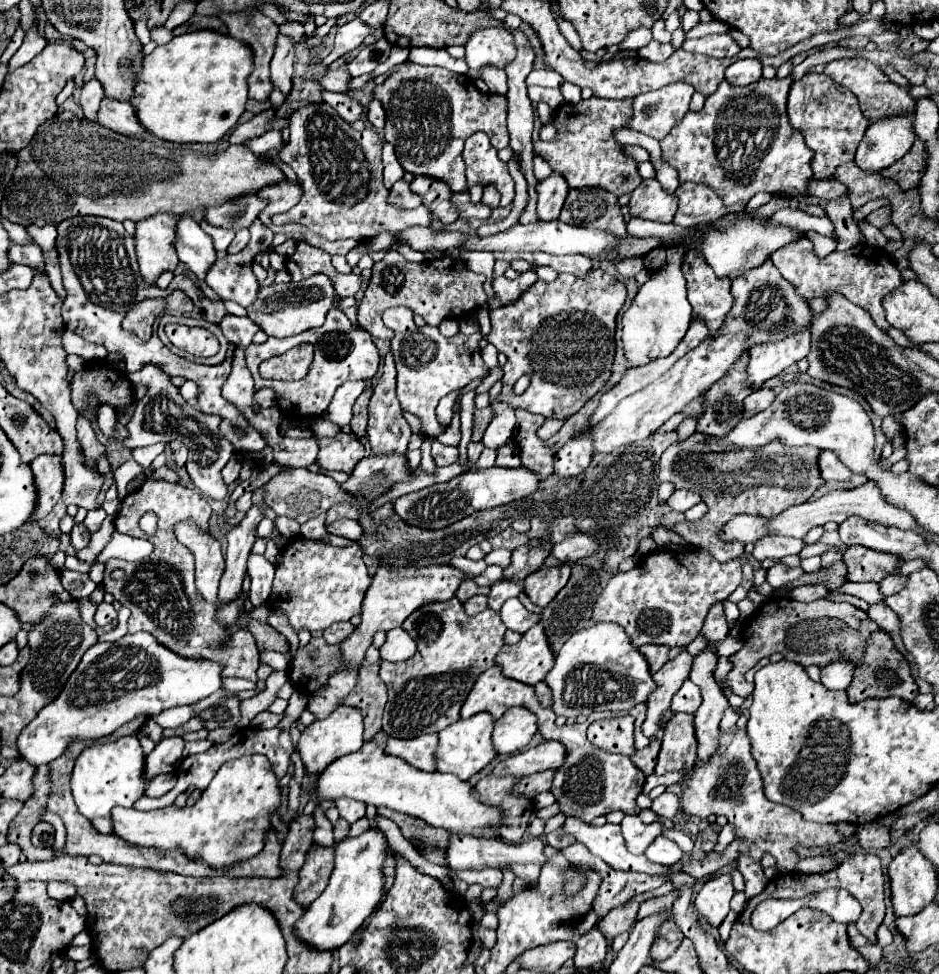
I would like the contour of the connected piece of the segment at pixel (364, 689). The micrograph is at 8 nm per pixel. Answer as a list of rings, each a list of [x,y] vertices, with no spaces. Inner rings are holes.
[[[364,662],[360,668],[360,680],[356,688],[346,696],[346,706],[356,706],[364,714],[364,740],[372,738],[380,730],[380,720],[382,712],[386,706],[386,684],[378,676],[380,664],[370,664]]]

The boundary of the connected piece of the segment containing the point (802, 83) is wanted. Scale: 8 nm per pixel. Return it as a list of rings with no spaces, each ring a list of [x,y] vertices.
[[[804,74],[798,82],[790,86],[788,94],[788,120],[794,126],[794,130],[802,132],[806,146],[814,152],[812,158],[812,172],[814,178],[828,180],[838,166],[846,162],[854,162],[856,148],[870,126],[870,120],[862,114],[858,100],[854,94],[840,92],[838,84],[828,78],[826,74]]]

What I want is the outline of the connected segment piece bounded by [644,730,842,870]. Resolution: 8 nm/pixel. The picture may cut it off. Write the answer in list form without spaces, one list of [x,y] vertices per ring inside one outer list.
[[[736,730],[736,734],[724,734],[720,736],[720,750],[710,758],[710,762],[694,768],[694,772],[682,774],[682,772],[670,772],[664,776],[650,774],[644,784],[644,794],[648,794],[658,784],[670,786],[674,782],[682,784],[682,810],[698,816],[708,818],[712,814],[726,816],[728,822],[736,826],[736,836],[744,838],[744,846],[740,852],[750,852],[754,860],[760,860],[764,852],[770,852],[776,858],[778,868],[782,870],[794,870],[794,866],[800,862],[800,856],[796,852],[798,846],[804,848],[828,848],[842,840],[842,836],[836,832],[832,824],[816,824],[806,822],[796,810],[784,804],[774,804],[764,796],[762,778],[756,768],[756,762],[750,754],[750,740],[744,730]]]

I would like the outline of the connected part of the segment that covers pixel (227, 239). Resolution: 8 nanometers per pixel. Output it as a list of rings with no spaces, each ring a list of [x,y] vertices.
[[[200,220],[200,226],[202,226],[202,230],[204,230],[206,234],[212,236],[214,248],[216,248],[218,252],[224,252],[224,250],[228,248],[228,244],[232,242],[232,238],[234,238],[234,230],[222,230],[222,228],[210,226],[206,220]]]

